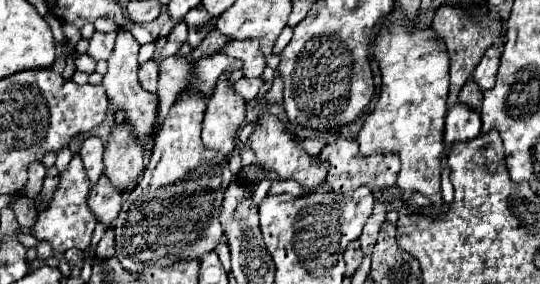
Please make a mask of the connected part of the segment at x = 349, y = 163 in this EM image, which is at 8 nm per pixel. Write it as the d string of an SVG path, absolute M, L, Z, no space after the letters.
M333 138L323 148L319 158L331 162L327 182L333 188L333 192L339 192L339 194L351 192L359 186L367 186L371 190L393 186L397 182L397 168L401 168L401 162L397 160L397 156L393 156L393 152L375 152L373 156L361 156L355 138Z

